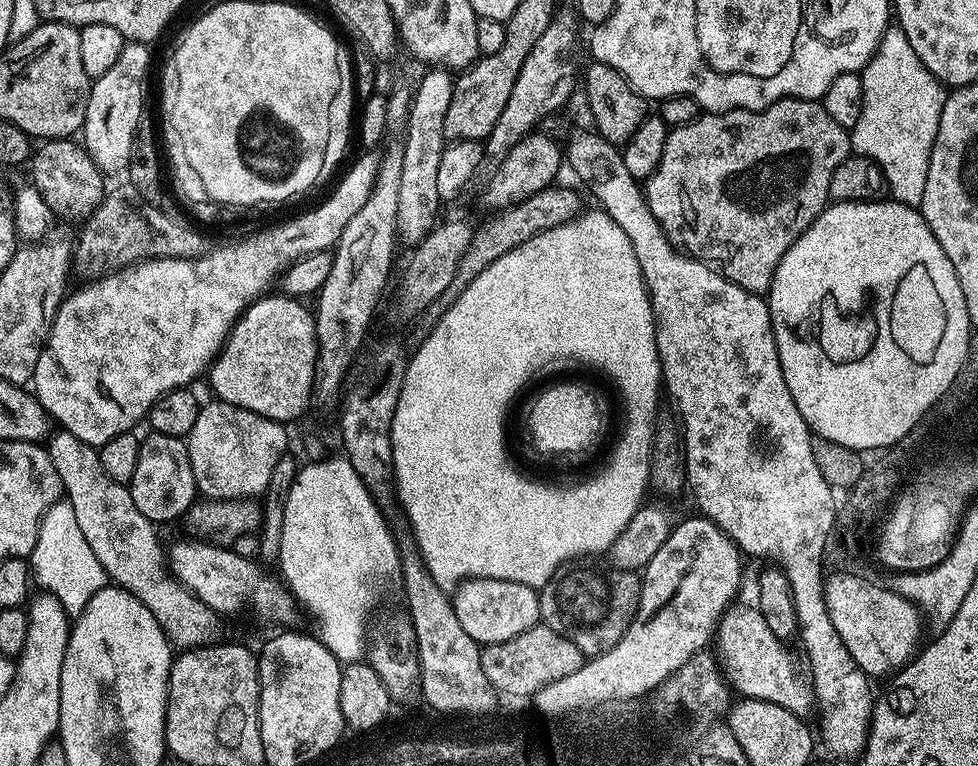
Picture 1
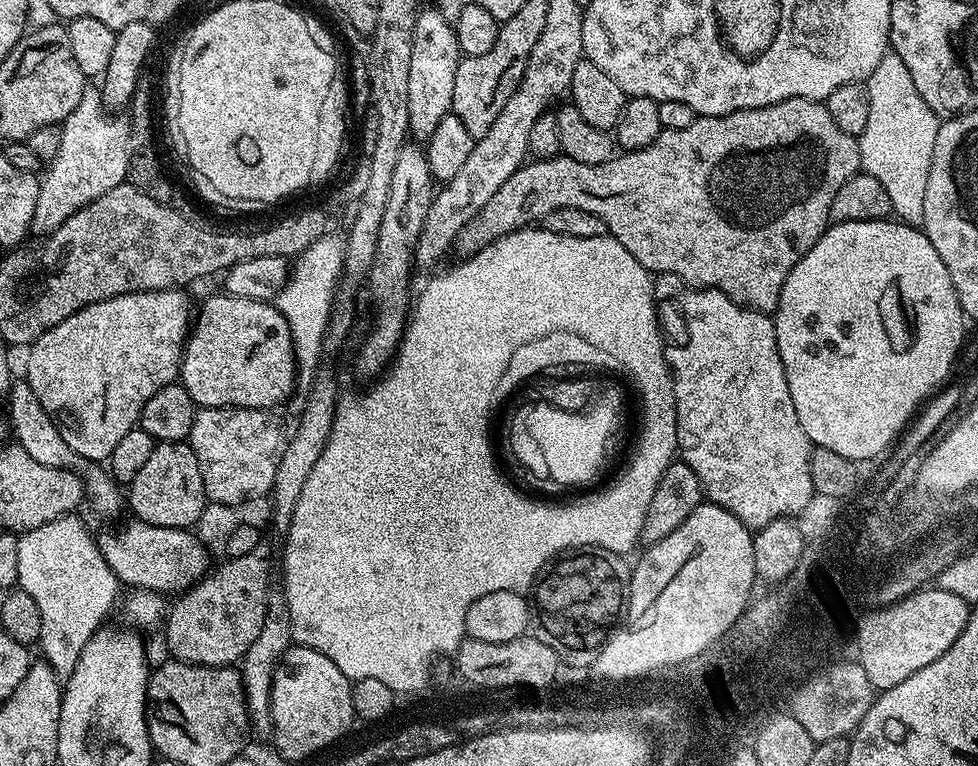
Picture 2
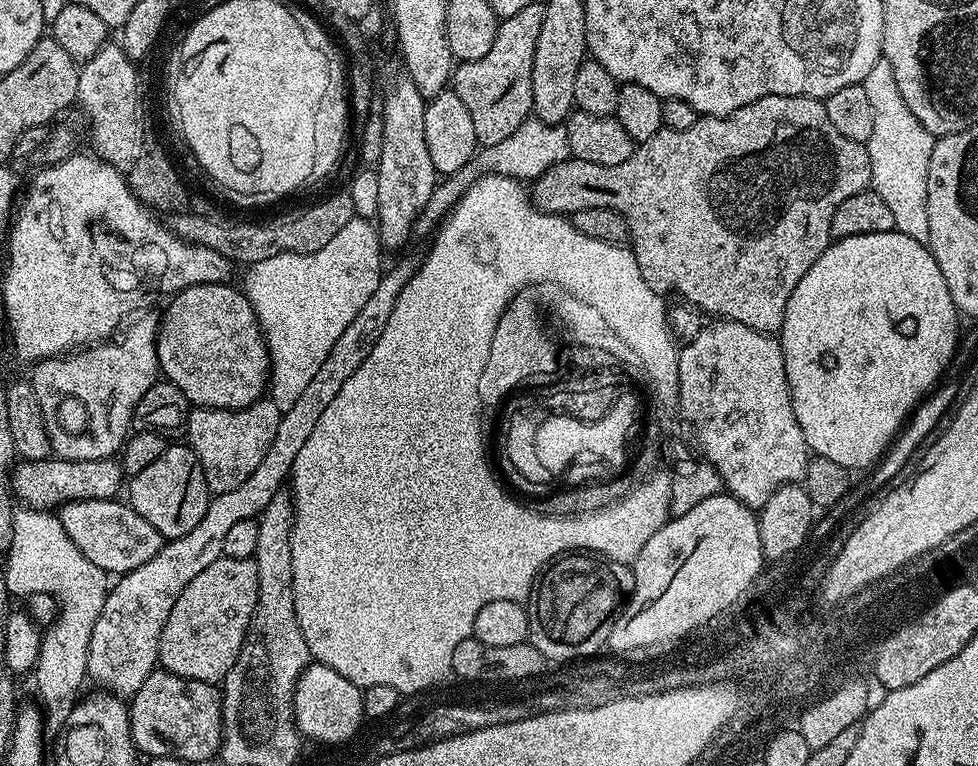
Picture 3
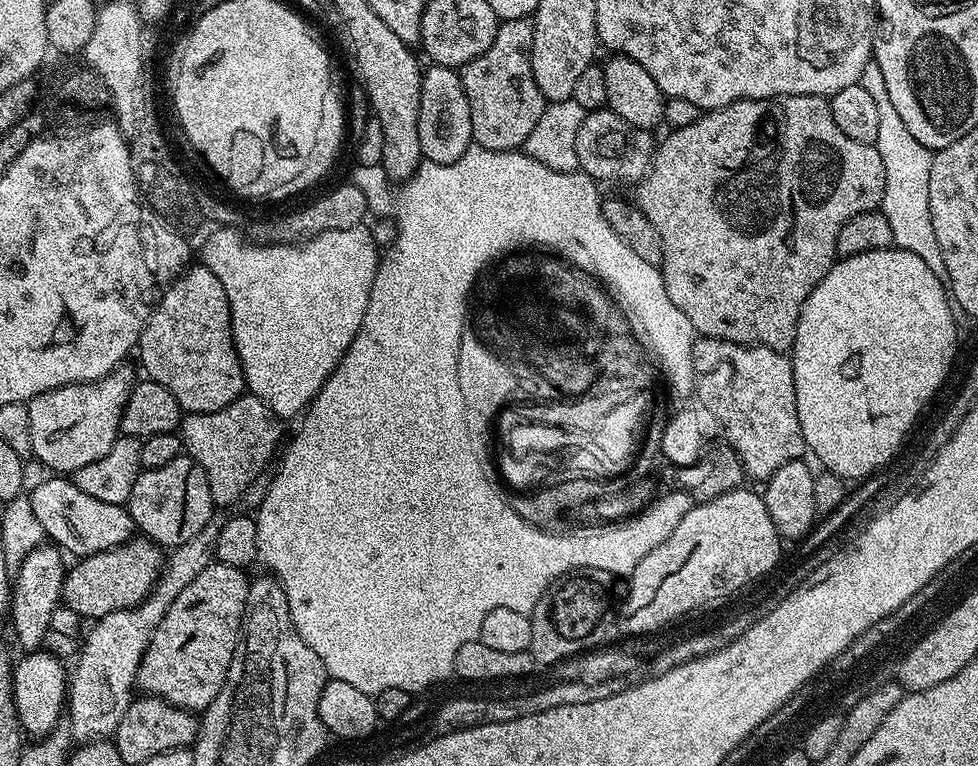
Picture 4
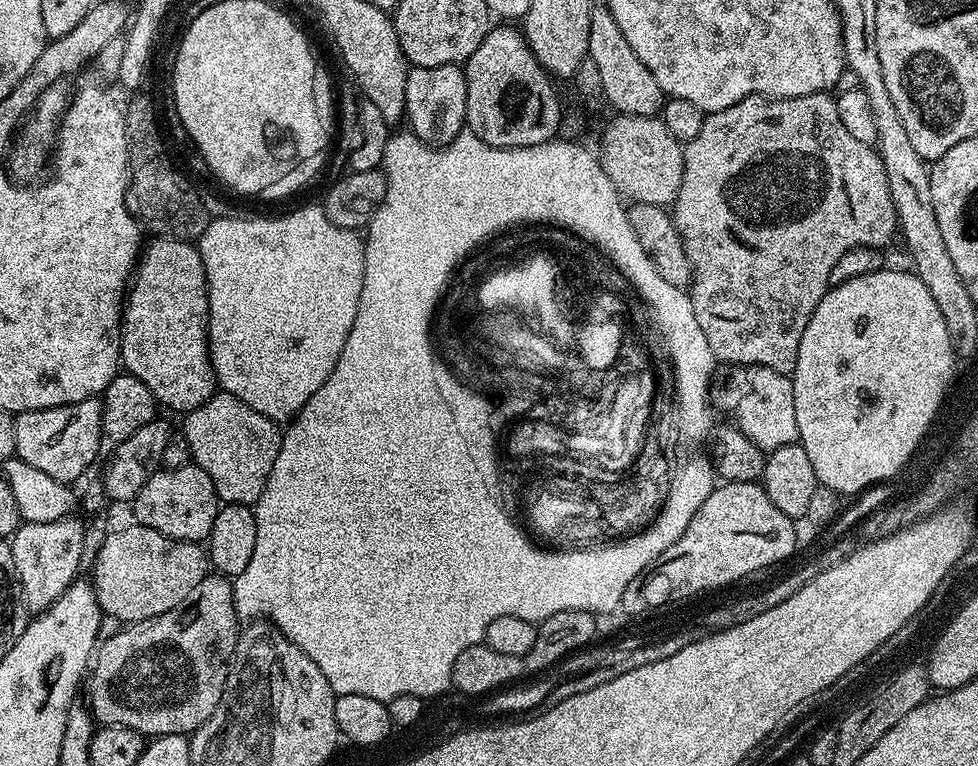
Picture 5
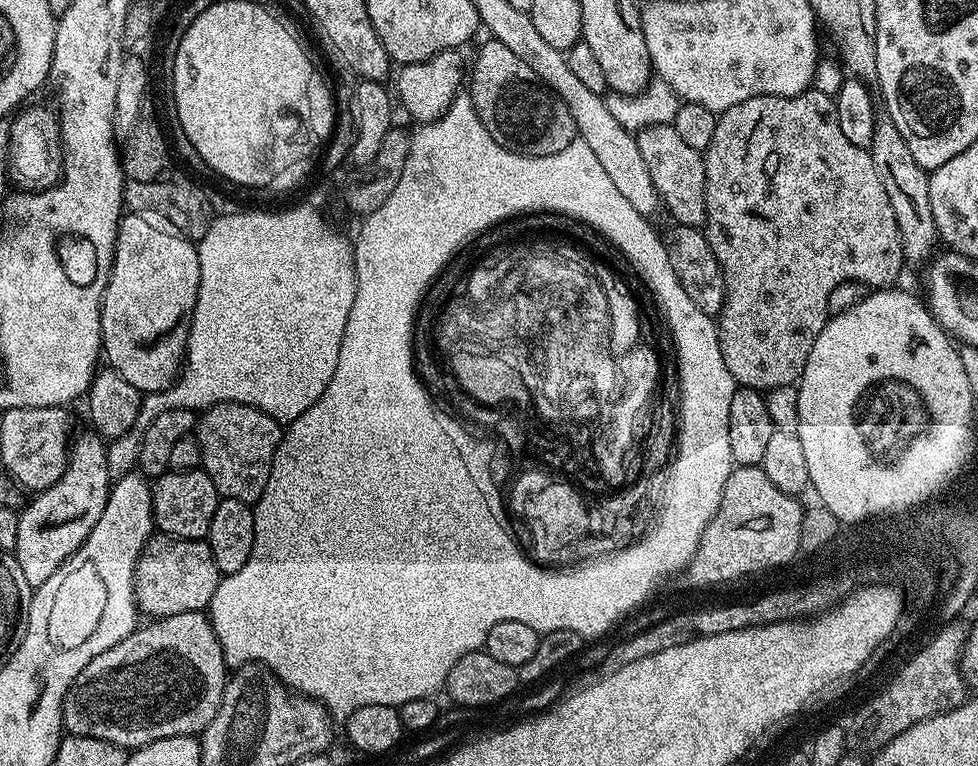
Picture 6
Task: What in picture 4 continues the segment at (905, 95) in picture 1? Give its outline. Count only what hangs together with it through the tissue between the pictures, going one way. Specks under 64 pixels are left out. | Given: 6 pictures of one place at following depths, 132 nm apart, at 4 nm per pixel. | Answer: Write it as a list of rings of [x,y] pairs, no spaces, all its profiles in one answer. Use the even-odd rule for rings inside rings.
[[[870,62],[862,70],[860,82],[866,86],[866,91],[874,98],[878,105],[878,138],[875,145],[878,154],[882,154],[882,170],[886,174],[886,186],[884,187],[884,202],[882,211],[886,222],[890,222],[890,231],[894,234],[892,239],[895,247],[902,250],[910,250],[910,254],[918,254],[930,270],[938,277],[947,277],[946,262],[942,262],[942,250],[938,250],[938,238],[934,238],[934,222],[930,218],[930,166],[934,155],[933,149],[922,146],[910,130],[906,130],[906,122],[902,122],[898,110],[894,110],[894,102],[890,102],[890,93],[886,90],[886,78],[882,78],[882,70],[878,70],[875,62]]]

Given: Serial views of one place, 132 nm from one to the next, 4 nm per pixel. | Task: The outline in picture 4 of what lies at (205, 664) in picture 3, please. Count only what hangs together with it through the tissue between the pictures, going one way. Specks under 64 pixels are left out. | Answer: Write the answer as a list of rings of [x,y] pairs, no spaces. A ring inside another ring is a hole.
[[[213,562],[174,598],[144,651],[136,675],[136,688],[141,693],[160,696],[189,710],[203,710],[214,702],[240,640],[250,583],[244,576],[245,569]]]

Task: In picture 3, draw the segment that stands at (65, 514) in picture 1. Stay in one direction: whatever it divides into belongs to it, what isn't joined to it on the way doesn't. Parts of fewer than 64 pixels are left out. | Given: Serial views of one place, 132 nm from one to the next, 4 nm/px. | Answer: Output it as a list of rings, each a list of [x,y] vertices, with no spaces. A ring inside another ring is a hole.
[[[23,506],[17,507],[16,513],[14,514],[14,542],[10,546],[10,550],[6,553],[6,560],[8,560],[8,565],[2,569],[2,575],[5,578],[9,593],[11,593],[13,597],[17,598],[17,596],[20,596],[20,598],[27,598],[30,594],[41,592],[42,594],[50,594],[53,598],[55,598],[58,605],[58,615],[56,620],[52,623],[51,628],[47,629],[47,631],[41,635],[40,653],[38,654],[38,662],[36,663],[34,669],[34,677],[36,676],[36,688],[40,691],[41,701],[39,700],[39,703],[42,705],[47,731],[49,733],[55,732],[56,734],[63,729],[67,719],[70,718],[71,711],[74,710],[77,701],[79,701],[82,696],[80,687],[83,686],[84,680],[87,681],[89,679],[88,655],[90,654],[90,634],[94,634],[94,622],[98,622],[98,614],[102,614],[102,606],[108,597],[110,576],[109,573],[103,572],[98,566],[94,566],[94,562],[90,562],[90,558],[86,558],[86,554],[82,554],[82,550],[78,550],[78,546],[74,544],[70,538],[70,534],[66,534],[66,530],[62,526],[59,515],[53,514],[48,510],[37,510],[34,508],[25,508]]]

